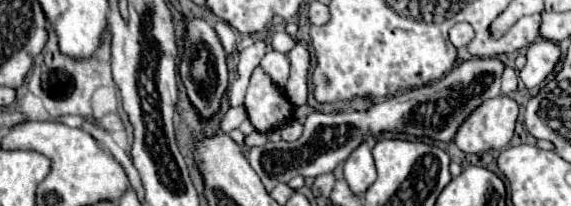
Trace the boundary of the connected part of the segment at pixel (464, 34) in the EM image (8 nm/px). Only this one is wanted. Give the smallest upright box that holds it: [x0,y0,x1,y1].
[449,22,475,48]

